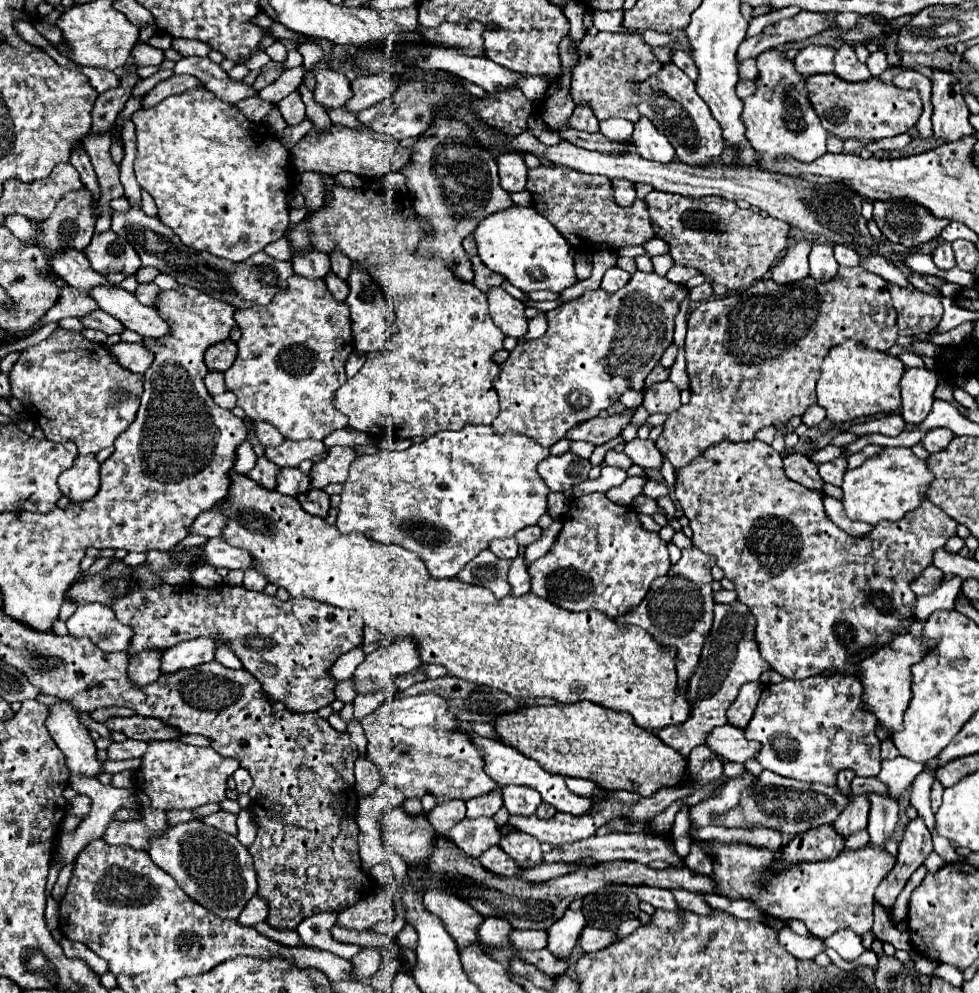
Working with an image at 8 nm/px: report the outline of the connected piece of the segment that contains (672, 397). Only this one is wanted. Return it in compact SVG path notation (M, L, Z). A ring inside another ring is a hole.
M666 380L666 382L658 382L654 386L650 386L644 394L644 402L642 406L650 412L650 414L670 414L674 410L680 408L678 404L678 388Z

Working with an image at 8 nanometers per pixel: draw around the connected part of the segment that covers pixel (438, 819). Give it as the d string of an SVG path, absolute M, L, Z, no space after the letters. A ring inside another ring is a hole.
M452 800L446 804L438 804L432 812L428 812L428 822L436 828L438 834L448 832L452 824L458 824L466 816L466 804L462 800Z

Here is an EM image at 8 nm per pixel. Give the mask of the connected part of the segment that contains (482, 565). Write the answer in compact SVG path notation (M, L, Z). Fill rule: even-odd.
M484 550L466 564L466 568L458 574L458 580L484 586L492 590L496 598L506 598L508 594L512 594L512 586L508 582L510 566L512 560L500 560L490 550Z

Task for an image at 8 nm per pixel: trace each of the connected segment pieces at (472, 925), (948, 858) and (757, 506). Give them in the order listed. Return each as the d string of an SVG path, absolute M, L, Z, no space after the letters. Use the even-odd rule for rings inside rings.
M430 890L424 894L424 906L428 908L428 912L436 914L442 920L446 932L456 940L458 948L472 942L480 944L480 940L476 938L476 928L484 918L464 900L442 890Z
M932 832L932 840L934 840L934 852L940 854L946 864L952 864L952 862L960 862L960 860L962 860L962 856L956 852L956 848L954 848L946 838L936 836L936 834Z
M760 440L738 442L738 444L722 442L718 446L708 448L704 454L700 454L696 460L692 460L692 464L678 468L676 470L676 498L678 498L684 514L690 520L690 528L694 532L694 536L692 536L694 546L700 548L704 554L716 558L716 566L720 566L724 570L726 578L734 580L738 600L742 604L746 604L748 610L752 612L752 616L756 620L754 634L756 634L756 642L758 642L762 658L772 666L772 670L776 670L778 674L782 674L788 680L804 680L808 676L822 674L822 670L828 670L828 672L836 670L840 674L860 676L860 662L852 662L850 658L862 654L868 648L872 648L876 652L878 648L882 648L884 644L890 644L896 636L902 634L900 624L914 616L916 594L910 588L912 580L916 580L932 564L932 552L936 552L936 548L942 548L952 536L956 536L956 526L958 526L956 520L952 520L944 510L940 510L930 500L924 500L924 504L920 504L920 508L916 508L916 512L908 512L908 516L904 516L896 524L880 522L872 532L868 532L862 538L848 536L840 528L836 528L836 524L832 524L832 520L828 520L824 506L822 506L822 494L796 484L794 480L788 480L788 476L784 476L782 456L778 452L774 452L770 444L764 444Z

